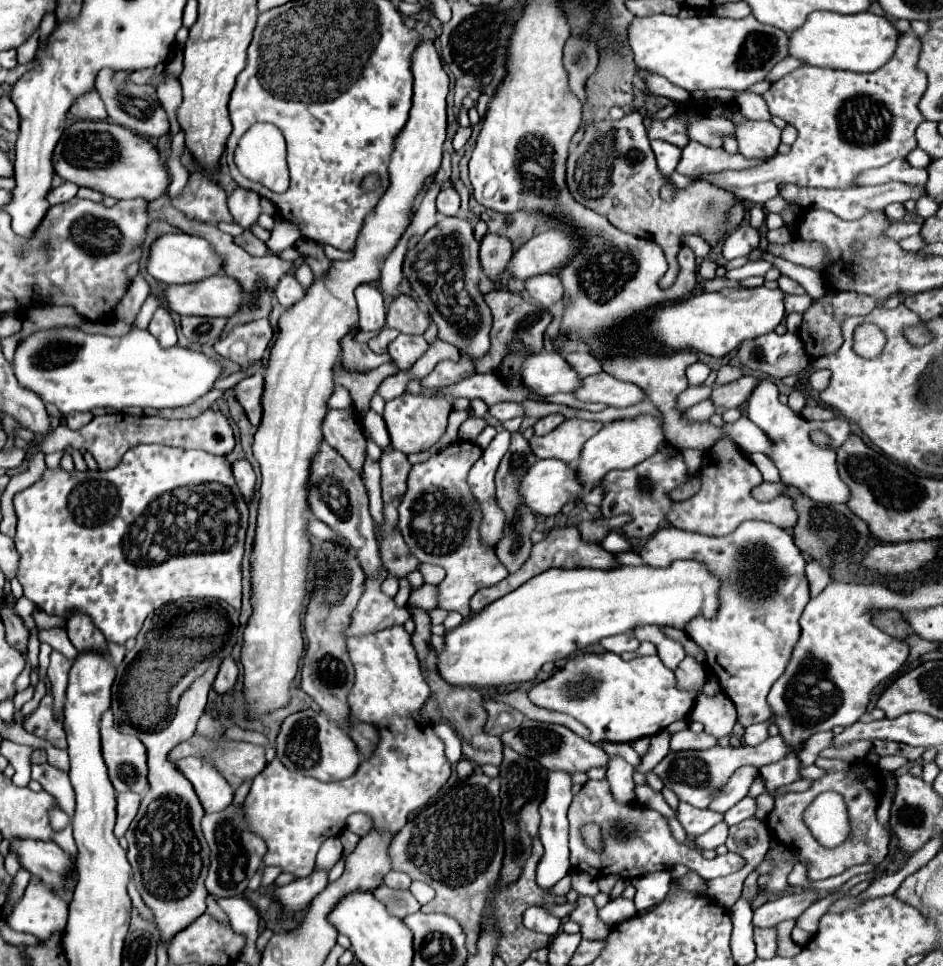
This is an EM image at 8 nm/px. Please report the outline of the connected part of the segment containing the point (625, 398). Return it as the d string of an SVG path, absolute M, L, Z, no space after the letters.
M608 372L584 378L584 386L582 390L576 390L576 396L582 402L602 402L612 408L628 408L646 400L646 392L640 386L616 380Z

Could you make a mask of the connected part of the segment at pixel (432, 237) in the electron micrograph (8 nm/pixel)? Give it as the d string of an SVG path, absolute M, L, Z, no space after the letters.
M442 218L432 226L420 242L406 252L402 270L412 288L412 294L426 304L432 320L438 326L440 340L454 344L460 352L460 360L442 360L436 368L421 379L424 388L443 387L443 382L460 382L464 376L476 374L474 360L482 358L490 350L490 328L492 314L478 290L480 262L478 262L478 242L474 240L474 230L464 218Z

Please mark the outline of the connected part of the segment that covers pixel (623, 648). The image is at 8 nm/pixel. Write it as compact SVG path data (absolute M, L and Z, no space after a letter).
M622 634L618 638L602 638L600 646L614 654L626 654L626 652L636 652L640 646L640 640L632 634Z

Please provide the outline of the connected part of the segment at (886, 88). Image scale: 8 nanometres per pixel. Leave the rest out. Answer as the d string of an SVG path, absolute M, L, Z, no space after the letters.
M902 34L898 42L898 50L894 58L876 72L870 74L854 74L832 68L816 68L802 66L788 74L786 78L772 82L772 86L762 94L772 116L780 117L790 126L798 130L798 140L792 144L790 154L776 154L772 160L766 160L758 166L746 170L724 170L716 174L700 174L696 180L706 180L720 190L728 190L744 202L764 204L774 198L774 188L778 184L788 182L796 186L812 186L812 188L850 188L860 172L868 168L884 166L896 158L906 158L916 148L916 128L924 120L918 102L926 90L926 74L916 68L920 54L920 40L912 34Z

